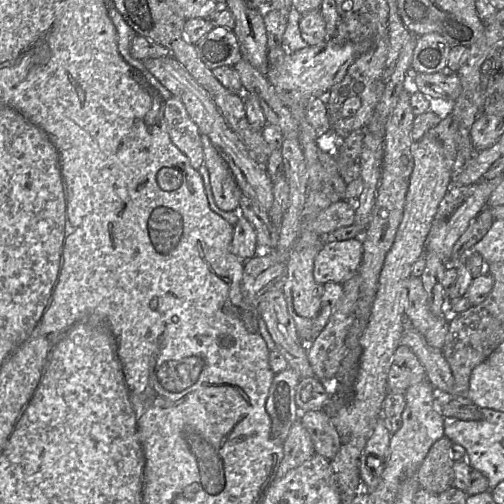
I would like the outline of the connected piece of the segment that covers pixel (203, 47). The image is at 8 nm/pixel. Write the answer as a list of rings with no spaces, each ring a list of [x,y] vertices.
[[[213,28],[196,44],[196,50],[210,70],[223,66],[234,68],[242,59],[236,35],[225,28]]]

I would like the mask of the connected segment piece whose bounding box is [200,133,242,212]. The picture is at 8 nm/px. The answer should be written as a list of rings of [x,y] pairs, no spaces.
[[[200,133],[204,165],[209,172],[210,186],[216,205],[224,211],[238,211],[242,191],[221,152],[210,138]]]

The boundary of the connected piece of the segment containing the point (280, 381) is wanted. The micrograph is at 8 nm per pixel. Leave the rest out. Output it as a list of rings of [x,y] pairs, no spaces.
[[[291,367],[276,373],[266,400],[266,411],[271,419],[271,438],[284,444],[294,422],[299,418],[295,391],[300,377]]]

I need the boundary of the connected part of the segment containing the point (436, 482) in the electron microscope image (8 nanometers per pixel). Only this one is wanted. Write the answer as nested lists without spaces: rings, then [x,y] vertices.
[[[446,436],[437,440],[416,470],[415,478],[421,489],[441,493],[453,486],[453,461],[449,457],[451,440]]]

